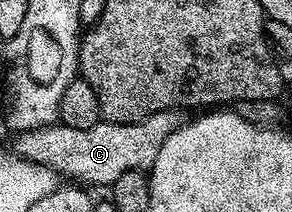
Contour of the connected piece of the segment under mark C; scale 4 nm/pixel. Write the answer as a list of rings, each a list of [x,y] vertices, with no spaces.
[[[180,110],[160,111],[159,113],[151,113],[147,117],[143,117],[143,121],[135,121],[134,123],[106,123],[104,121],[97,123],[91,129],[71,129],[64,125],[54,125],[52,127],[40,127],[34,131],[22,131],[16,136],[17,151],[16,154],[22,160],[28,161],[34,165],[48,167],[50,171],[58,176],[64,177],[66,180],[76,181],[81,185],[90,185],[89,183],[105,183],[111,185],[120,175],[128,171],[144,171],[148,172],[153,166],[155,157],[159,157],[159,149],[163,145],[163,141],[171,133],[175,133],[175,129],[181,126],[183,116]]]

